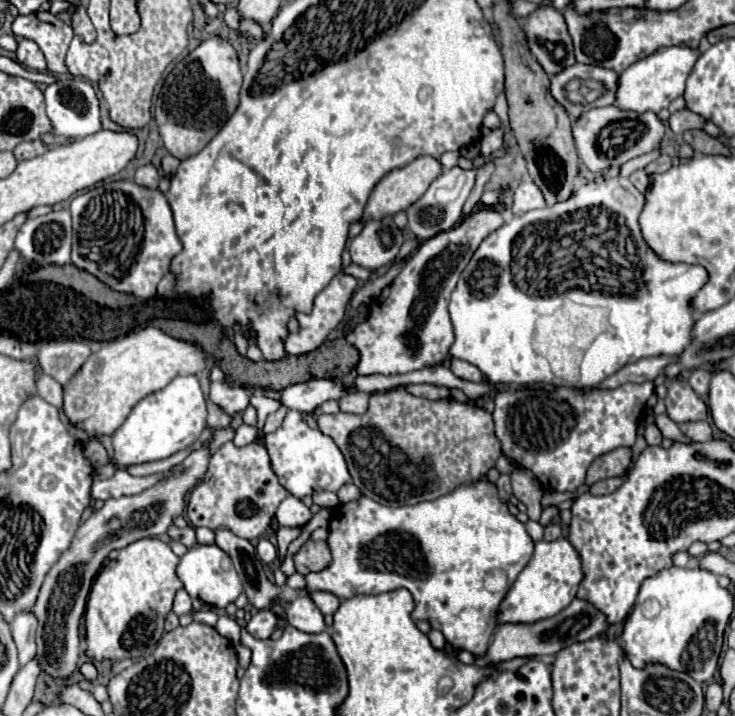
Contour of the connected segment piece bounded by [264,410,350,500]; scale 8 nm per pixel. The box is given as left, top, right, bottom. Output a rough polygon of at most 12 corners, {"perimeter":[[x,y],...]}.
{"perimeter":[[298,410],[266,434],[280,484],[300,500],[350,482],[340,448]]}

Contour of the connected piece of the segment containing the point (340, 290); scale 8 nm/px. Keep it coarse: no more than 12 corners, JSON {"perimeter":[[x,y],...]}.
{"perimeter":[[340,270],[316,296],[312,314],[296,314],[300,332],[286,352],[308,354],[326,342],[358,280]]}

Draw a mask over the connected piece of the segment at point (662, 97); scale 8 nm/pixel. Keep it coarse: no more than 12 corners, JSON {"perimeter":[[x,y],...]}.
{"perimeter":[[662,48],[618,74],[620,110],[660,112],[682,96],[700,50]]}

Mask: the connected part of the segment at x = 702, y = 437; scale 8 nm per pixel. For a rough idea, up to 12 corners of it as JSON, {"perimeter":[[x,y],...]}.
{"perimeter":[[684,422],[680,432],[694,442],[712,438],[708,422]]}

